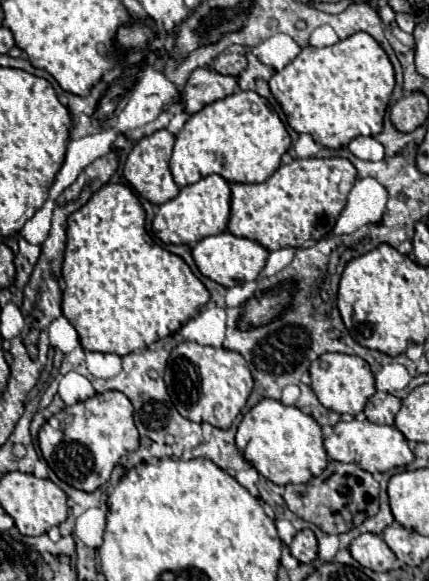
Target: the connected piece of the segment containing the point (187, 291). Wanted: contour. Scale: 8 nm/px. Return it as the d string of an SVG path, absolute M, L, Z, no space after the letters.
M108 183L100 187L90 201L68 217L68 239L62 263L62 279L66 283L62 297L62 313L80 335L84 351L128 355L146 349L152 343L176 333L184 321L192 319L200 305L204 307L210 293L190 267L174 253L162 249L144 227L144 209L130 187Z

